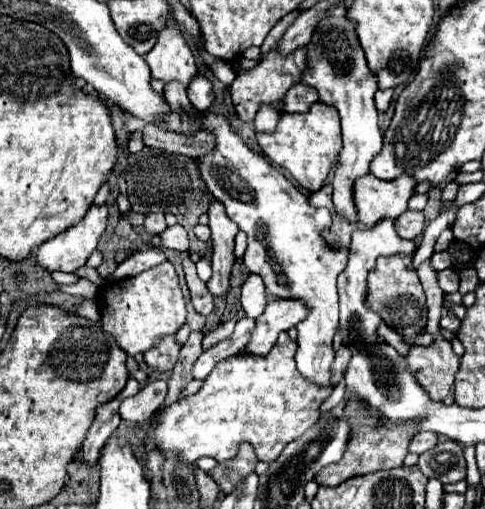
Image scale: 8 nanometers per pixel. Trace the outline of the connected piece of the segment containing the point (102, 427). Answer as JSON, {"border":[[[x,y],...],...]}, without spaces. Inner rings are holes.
{"border":[[[134,377],[128,379],[126,387],[108,403],[100,405],[96,409],[96,419],[86,435],[86,441],[84,441],[84,447],[82,447],[82,453],[84,453],[84,461],[98,461],[98,451],[100,447],[106,443],[106,439],[114,433],[114,429],[118,427],[120,423],[120,415],[118,415],[118,407],[120,403],[130,397],[130,395],[136,395],[140,391],[140,385]]]}

